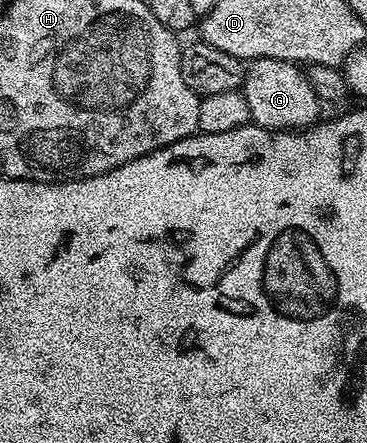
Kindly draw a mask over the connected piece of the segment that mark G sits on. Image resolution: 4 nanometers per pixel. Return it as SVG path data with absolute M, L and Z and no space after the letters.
M279 57L254 59L248 64L243 90L249 106L249 118L268 131L300 131L322 118L323 104L311 85L308 74L298 64Z

